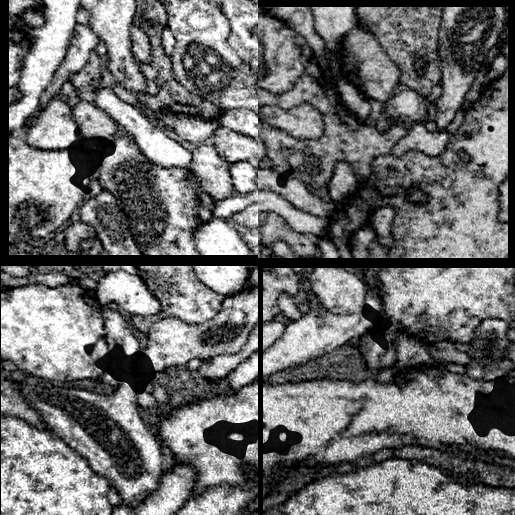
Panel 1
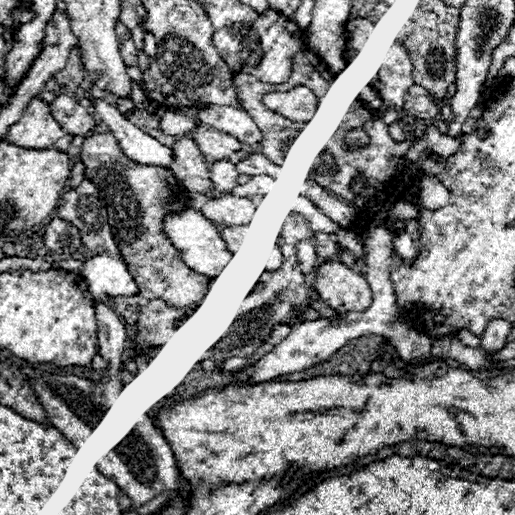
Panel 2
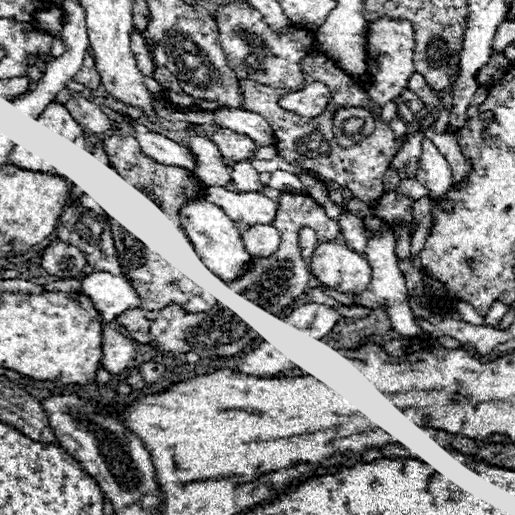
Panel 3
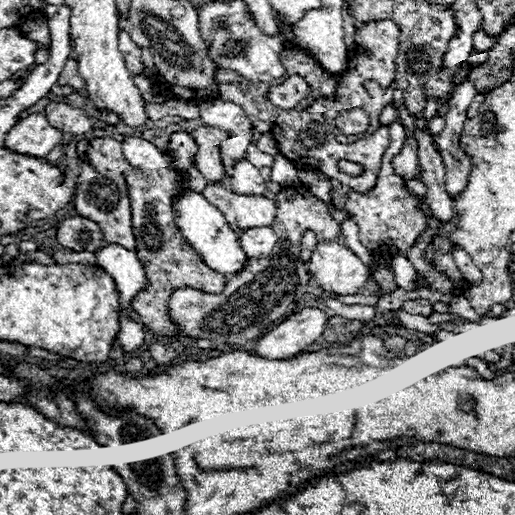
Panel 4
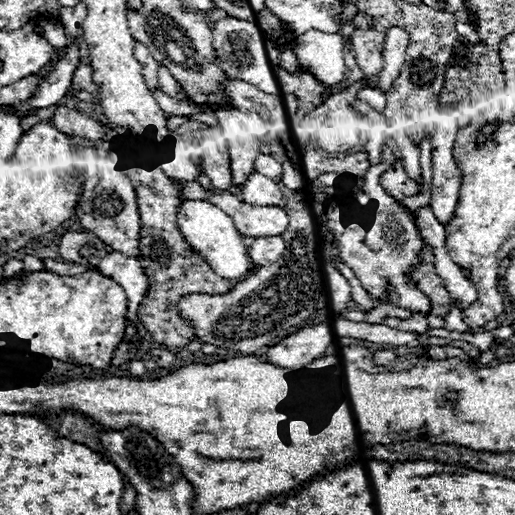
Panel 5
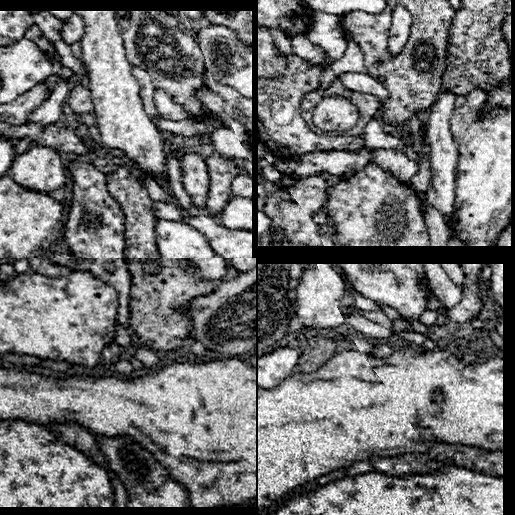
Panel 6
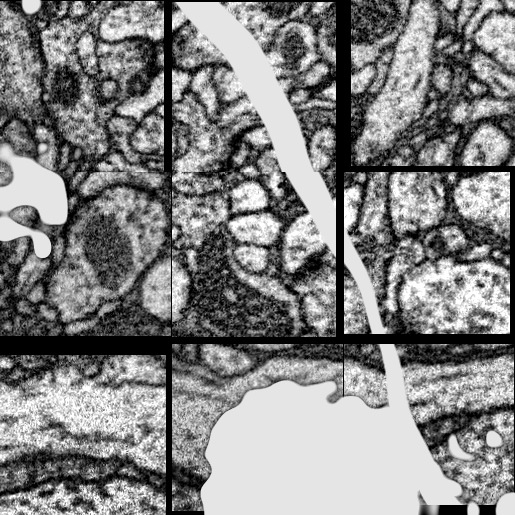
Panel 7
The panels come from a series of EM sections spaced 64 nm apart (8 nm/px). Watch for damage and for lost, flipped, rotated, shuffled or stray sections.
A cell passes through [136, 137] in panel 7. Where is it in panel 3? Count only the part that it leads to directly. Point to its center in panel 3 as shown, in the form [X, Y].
[354, 126]

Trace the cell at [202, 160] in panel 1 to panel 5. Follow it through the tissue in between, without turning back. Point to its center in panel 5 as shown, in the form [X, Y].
[215, 156]

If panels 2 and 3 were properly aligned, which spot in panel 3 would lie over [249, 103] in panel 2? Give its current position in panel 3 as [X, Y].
[262, 106]

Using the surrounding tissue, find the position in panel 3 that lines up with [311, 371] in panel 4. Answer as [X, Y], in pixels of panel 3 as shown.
[297, 393]

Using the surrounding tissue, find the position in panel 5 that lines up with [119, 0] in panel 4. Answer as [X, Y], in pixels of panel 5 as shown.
[134, 6]

